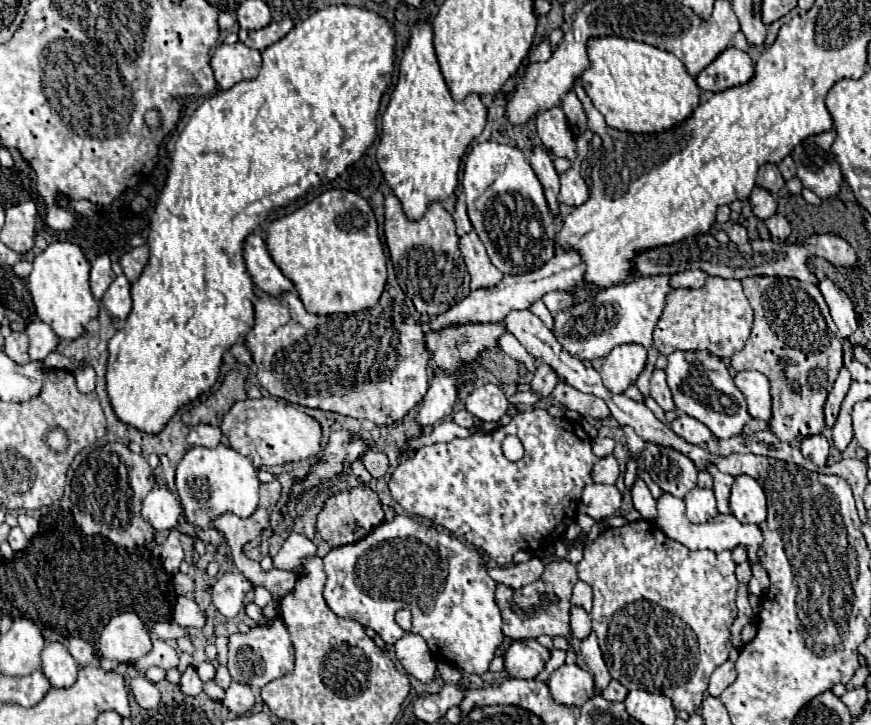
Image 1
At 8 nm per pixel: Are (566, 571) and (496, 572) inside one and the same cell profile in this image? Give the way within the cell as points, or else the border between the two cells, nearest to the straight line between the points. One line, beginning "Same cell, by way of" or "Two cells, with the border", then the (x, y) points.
Two cells, with the border (498, 583), (504, 584), (508, 588), (519, 590), (522, 586), (531, 584), (541, 578), (545, 562)

